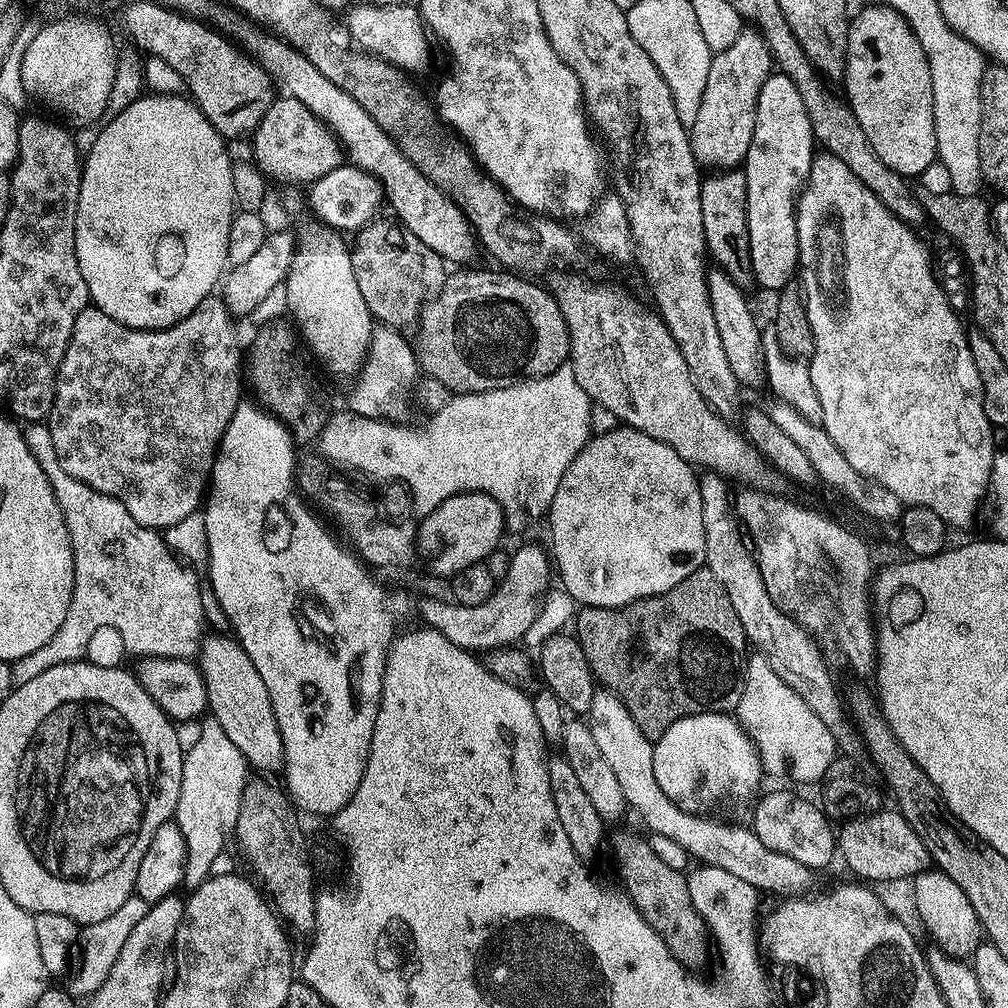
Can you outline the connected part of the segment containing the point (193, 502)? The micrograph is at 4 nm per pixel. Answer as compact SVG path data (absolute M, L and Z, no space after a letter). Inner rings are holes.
M220 294L207 296L194 311L189 314L192 320L182 318L176 325L163 330L149 330L146 328L127 328L122 322L110 318L101 308L89 306L78 314L74 322L72 341L60 364L60 374L56 381L56 403L52 407L50 427L57 454L60 456L61 466L66 474L86 482L94 490L102 494L110 494L130 510L130 514L142 526L163 530L179 524L182 518L197 511L206 496L206 489L210 484L212 464L216 461L216 453L220 446L220 439L224 437L226 426L230 418L234 418L234 410L242 402L240 396L240 336L236 333L237 321L232 311L228 309L224 298Z

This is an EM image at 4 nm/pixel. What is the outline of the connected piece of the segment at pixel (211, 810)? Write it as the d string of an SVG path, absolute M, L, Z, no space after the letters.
M208 718L200 726L196 741L192 745L189 743L184 753L182 794L174 817L174 823L182 830L182 838L186 838L184 884L188 886L200 884L213 871L212 863L219 858L224 843L236 831L244 788L250 783L248 760L242 750L230 742L219 722Z

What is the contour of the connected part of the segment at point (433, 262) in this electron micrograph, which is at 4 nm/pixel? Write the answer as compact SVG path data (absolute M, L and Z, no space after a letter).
M399 223L364 225L355 233L356 248L351 249L354 278L358 278L358 288L366 298L366 304L380 324L393 329L395 324L408 324L420 308L420 300L428 300L449 265L426 242L414 238L407 228Z

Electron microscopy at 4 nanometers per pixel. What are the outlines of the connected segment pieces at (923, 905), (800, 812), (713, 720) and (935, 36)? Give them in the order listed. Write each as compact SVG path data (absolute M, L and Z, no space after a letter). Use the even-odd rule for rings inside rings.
M925 870L911 881L912 896L916 899L916 910L921 920L928 926L935 943L951 956L968 958L985 939L984 927L980 925L978 914L970 904L970 898L946 873L939 870Z
M766 792L755 801L756 813L750 821L752 831L770 846L770 850L778 850L778 854L786 854L813 870L826 867L832 855L837 855L838 836L823 807L819 803L811 804L796 792Z
M703 712L674 722L674 726L670 726L670 730L666 730L666 734L655 741L652 753L658 786L662 786L666 796L687 812L712 814L715 813L712 812L715 808L740 808L748 803L751 805L761 791L760 779L766 776L766 769L760 761L760 751L748 729L735 715L726 712Z
M942 10L902 14L914 30L928 59L934 94L936 154L950 170L952 191L958 196L975 196L984 175L980 169L980 127L984 117L984 69L986 56L948 23Z

